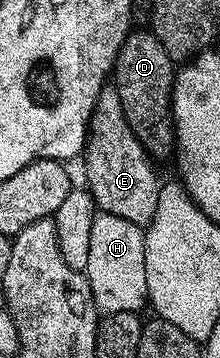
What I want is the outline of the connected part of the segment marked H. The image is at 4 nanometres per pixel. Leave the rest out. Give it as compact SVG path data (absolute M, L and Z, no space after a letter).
M100 211L96 215L93 234L89 234L89 262L85 275L100 313L138 313L139 307L148 303L144 235L140 225L117 213Z

